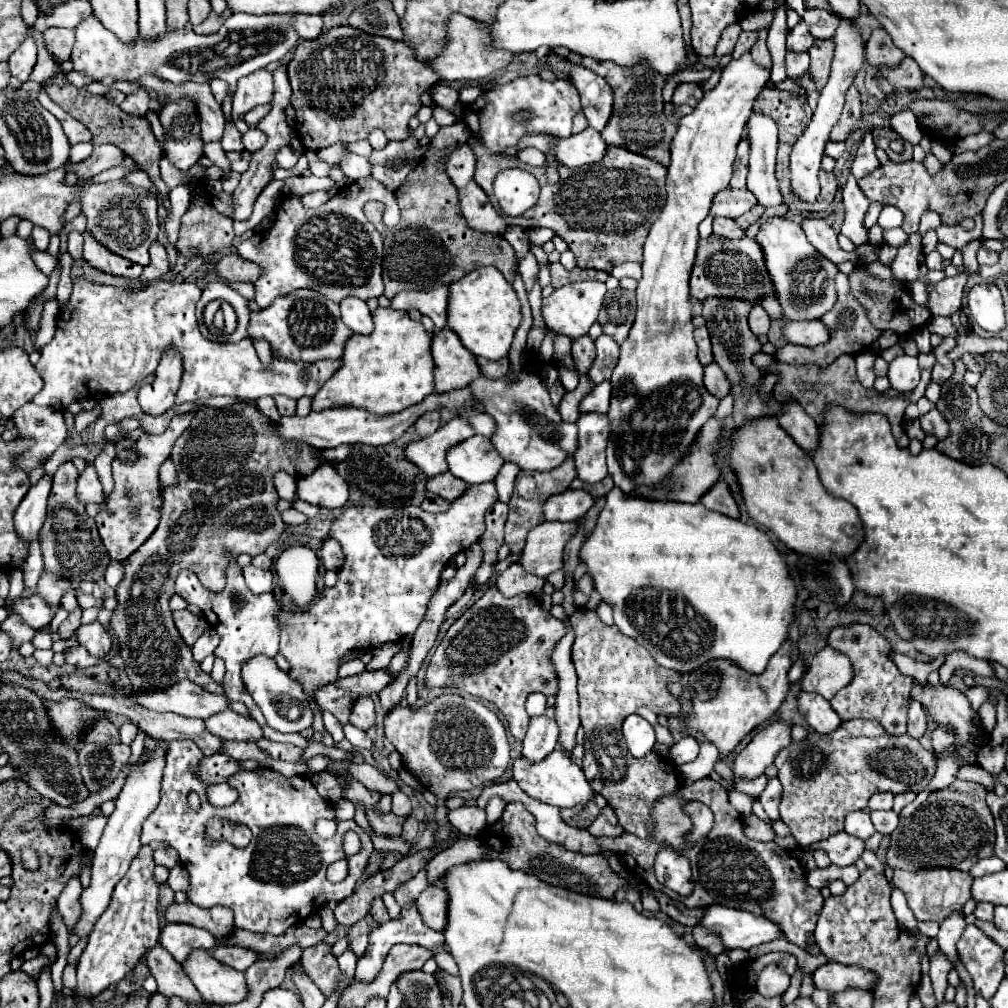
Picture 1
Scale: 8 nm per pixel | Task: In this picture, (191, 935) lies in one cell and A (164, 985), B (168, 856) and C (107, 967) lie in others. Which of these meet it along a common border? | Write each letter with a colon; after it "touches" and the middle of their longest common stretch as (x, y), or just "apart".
A: touches (168, 952)
B: apart
C: touches (158, 935)

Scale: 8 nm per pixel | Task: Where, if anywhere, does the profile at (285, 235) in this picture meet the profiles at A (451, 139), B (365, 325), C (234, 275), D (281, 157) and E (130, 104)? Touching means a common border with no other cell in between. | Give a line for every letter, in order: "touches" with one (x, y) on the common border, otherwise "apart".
A: touches (382, 244)
B: touches (354, 296)
C: touches (254, 263)
D: apart
E: apart

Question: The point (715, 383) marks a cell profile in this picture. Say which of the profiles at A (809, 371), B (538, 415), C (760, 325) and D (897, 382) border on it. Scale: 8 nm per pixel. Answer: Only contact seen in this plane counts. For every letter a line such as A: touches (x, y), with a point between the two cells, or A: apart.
A: apart
B: apart
C: apart
D: apart

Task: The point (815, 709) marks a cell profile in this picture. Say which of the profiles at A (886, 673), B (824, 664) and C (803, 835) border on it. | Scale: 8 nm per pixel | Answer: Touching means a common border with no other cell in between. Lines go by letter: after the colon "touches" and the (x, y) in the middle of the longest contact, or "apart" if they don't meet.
A: touches (835, 711)
B: touches (816, 693)
C: touches (828, 733)

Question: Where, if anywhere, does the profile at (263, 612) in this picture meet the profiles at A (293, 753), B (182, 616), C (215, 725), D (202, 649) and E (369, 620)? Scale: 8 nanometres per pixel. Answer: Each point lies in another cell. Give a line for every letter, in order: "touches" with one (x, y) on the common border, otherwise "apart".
A: touches (283, 742)
B: touches (205, 619)
C: touches (258, 724)
D: touches (217, 635)
E: touches (279, 629)

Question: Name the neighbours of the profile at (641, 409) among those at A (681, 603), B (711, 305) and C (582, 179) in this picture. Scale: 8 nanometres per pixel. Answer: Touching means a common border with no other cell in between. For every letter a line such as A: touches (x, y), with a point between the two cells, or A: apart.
A: touches (622, 490)
B: touches (696, 346)
C: touches (643, 241)

